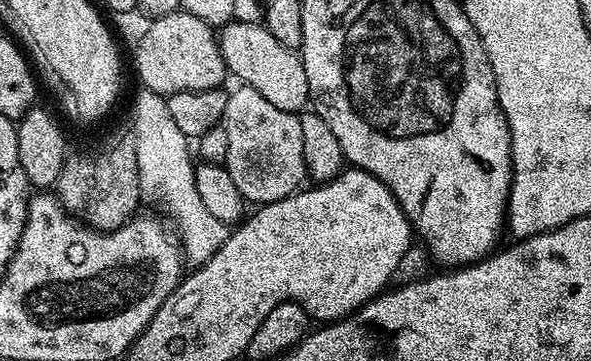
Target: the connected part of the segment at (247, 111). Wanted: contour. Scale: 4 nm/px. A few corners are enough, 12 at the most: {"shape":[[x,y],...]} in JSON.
{"shape":[[229,93],[223,164],[247,203],[307,177],[300,118]]}

